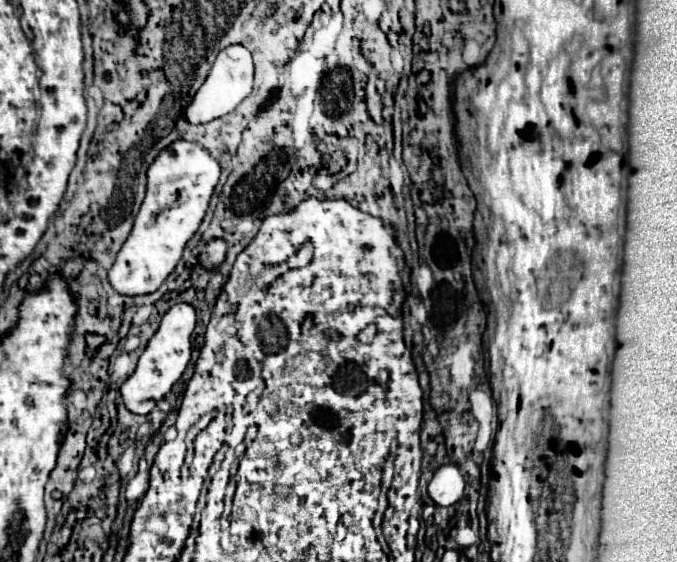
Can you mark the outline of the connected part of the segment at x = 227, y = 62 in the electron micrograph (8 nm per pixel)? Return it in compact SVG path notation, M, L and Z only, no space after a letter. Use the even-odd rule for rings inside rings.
M241 44L227 46L225 50L219 52L219 56L216 57L215 64L213 64L205 84L199 88L195 98L185 108L183 116L192 124L204 124L215 120L215 118L221 118L221 116L233 112L239 106L239 102L249 96L251 86L253 86L251 52Z

